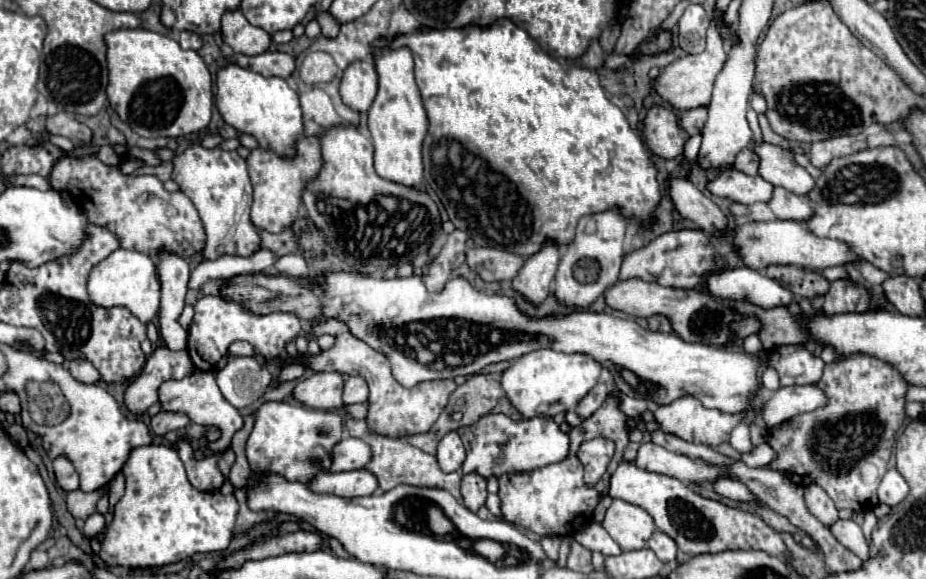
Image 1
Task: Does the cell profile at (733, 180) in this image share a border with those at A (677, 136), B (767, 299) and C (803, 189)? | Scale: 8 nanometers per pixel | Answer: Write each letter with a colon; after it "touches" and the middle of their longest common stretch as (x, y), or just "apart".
A: apart
B: apart
C: touches (766, 180)

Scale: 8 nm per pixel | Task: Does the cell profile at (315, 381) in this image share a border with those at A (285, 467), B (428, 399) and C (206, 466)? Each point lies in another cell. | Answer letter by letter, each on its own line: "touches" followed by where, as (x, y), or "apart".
A: touches (314, 408)
B: touches (332, 370)
C: apart

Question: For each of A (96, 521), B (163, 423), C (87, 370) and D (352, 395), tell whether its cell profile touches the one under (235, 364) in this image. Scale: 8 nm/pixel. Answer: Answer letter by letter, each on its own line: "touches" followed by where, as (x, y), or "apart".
A: apart
B: apart
C: apart
D: apart

